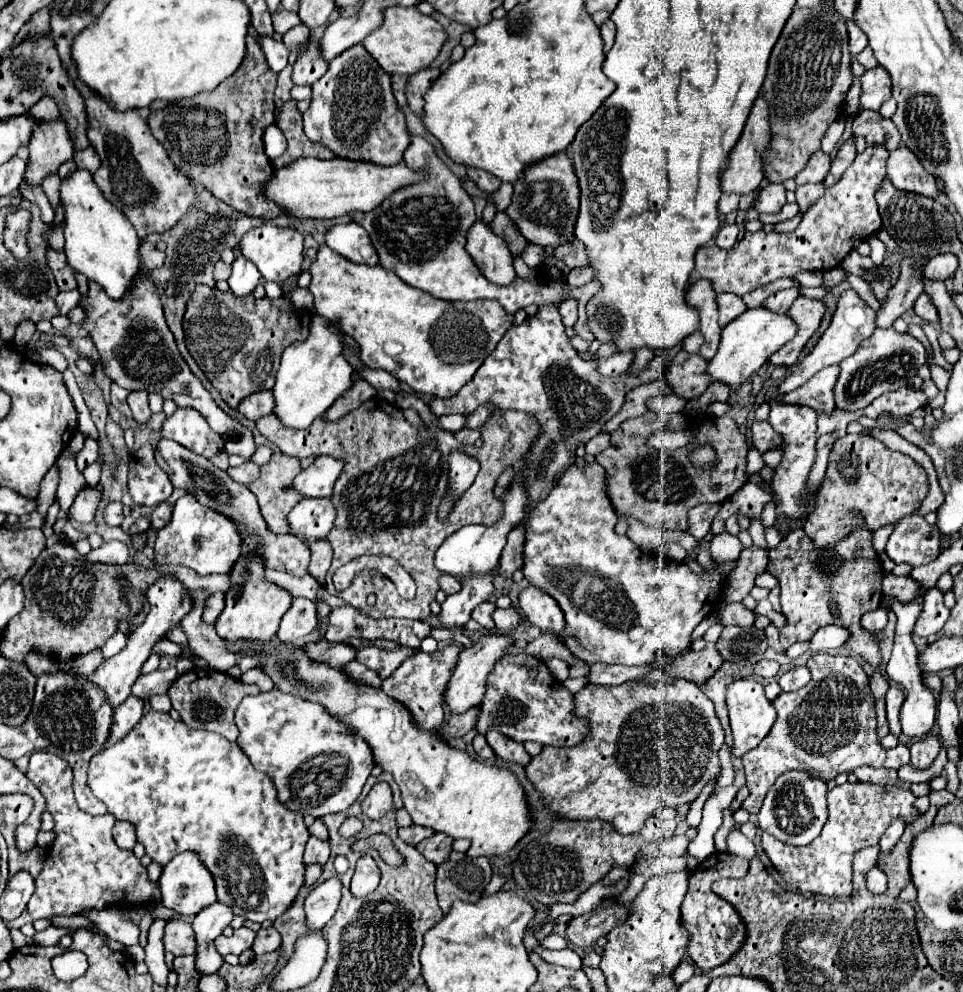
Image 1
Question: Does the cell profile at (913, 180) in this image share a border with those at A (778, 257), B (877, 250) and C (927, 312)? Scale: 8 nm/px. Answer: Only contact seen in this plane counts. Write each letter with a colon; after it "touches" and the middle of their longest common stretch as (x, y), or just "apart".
A: touches (886, 164)
B: apart
C: apart

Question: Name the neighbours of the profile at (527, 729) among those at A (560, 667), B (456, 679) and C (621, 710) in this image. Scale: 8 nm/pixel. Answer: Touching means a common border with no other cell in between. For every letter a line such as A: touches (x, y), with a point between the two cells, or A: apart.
A: touches (551, 673)
B: touches (487, 677)
C: touches (577, 718)

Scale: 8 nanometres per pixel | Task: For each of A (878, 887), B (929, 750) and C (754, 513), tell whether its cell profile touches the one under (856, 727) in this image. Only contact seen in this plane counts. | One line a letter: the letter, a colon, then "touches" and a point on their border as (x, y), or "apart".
A: apart
B: touches (909, 756)
C: apart

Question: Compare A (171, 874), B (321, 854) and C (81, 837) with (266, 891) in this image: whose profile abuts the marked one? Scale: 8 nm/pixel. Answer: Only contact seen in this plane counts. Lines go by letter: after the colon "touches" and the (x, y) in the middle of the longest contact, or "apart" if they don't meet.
A: touches (202, 865)
B: touches (304, 852)
C: touches (112, 815)

